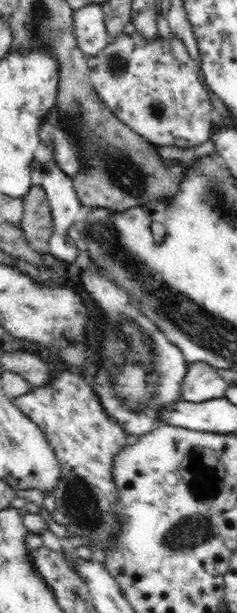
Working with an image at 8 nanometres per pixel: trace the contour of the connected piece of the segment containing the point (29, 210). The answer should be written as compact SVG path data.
M33 183L26 197L21 199L24 206L22 221L18 224L31 248L40 254L48 253L49 239L53 232L53 217L47 194Z

